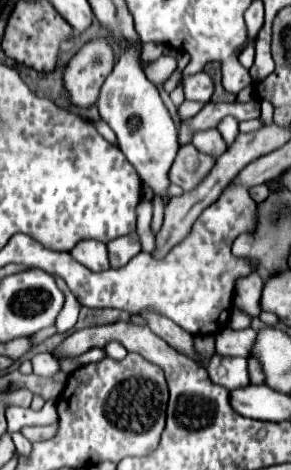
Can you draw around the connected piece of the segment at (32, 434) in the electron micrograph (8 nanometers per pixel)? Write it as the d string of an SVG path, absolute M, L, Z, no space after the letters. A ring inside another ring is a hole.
M57 424L53 426L25 426L25 430L21 428L21 434L29 440L29 442L39 442L39 440L49 440L53 438L53 432L57 430Z

